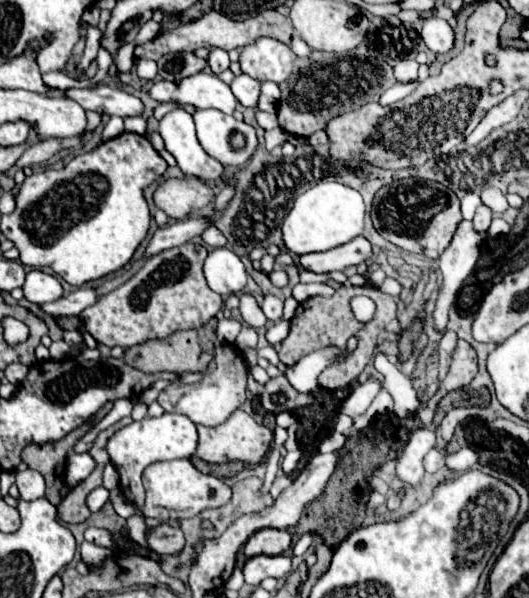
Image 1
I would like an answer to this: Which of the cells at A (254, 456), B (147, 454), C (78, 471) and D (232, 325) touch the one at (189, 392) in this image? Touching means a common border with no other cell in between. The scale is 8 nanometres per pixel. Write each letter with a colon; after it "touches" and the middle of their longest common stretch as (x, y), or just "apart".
A: touches (219, 423)
B: touches (182, 415)
C: apart
D: touches (225, 343)

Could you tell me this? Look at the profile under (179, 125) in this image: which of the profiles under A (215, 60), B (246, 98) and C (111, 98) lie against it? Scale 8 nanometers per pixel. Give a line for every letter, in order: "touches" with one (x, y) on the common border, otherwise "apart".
A: apart
B: apart
C: apart

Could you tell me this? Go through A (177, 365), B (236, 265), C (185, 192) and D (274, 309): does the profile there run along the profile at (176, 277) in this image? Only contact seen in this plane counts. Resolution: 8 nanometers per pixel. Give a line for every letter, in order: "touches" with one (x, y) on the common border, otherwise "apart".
A: touches (157, 339)
B: touches (206, 280)
C: apart
D: apart

